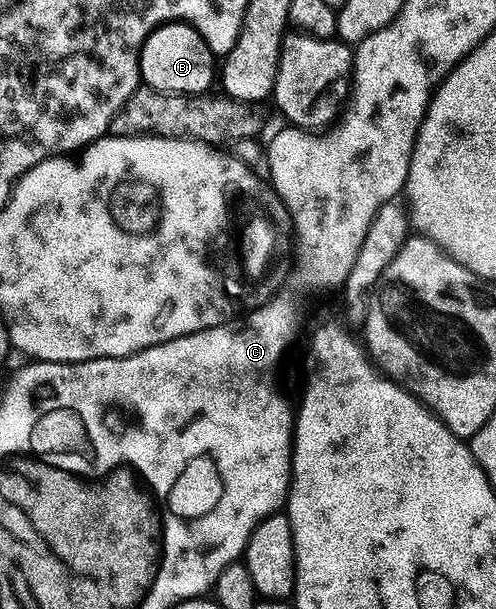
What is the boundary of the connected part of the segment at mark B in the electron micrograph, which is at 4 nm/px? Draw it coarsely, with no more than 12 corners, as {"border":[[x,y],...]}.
{"border":[[163,22],[142,43],[143,85],[202,94],[216,57],[191,24]]}

